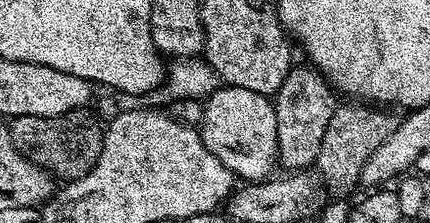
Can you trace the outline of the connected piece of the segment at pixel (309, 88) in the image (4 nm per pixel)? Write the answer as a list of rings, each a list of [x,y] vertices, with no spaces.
[[[291,68],[290,74],[272,97],[278,132],[276,161],[286,171],[306,171],[311,168],[309,165],[313,166],[317,162],[320,147],[324,143],[324,131],[328,131],[328,123],[336,108],[330,82],[317,69],[305,68]]]

